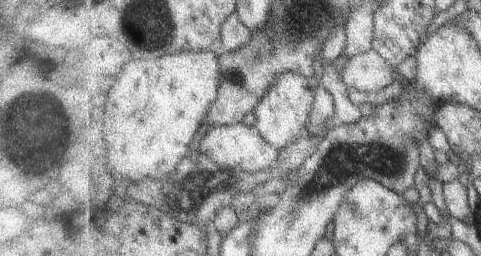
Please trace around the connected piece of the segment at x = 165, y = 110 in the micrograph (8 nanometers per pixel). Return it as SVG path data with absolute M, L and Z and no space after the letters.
M189 50L169 54L157 60L131 60L123 66L123 72L117 76L117 86L113 86L113 112L109 112L109 120L105 120L105 140L109 148L109 168L115 178L125 178L133 184L143 178L165 182L174 177L177 168L187 159L201 135L209 110L213 108L220 94L224 71L221 68L220 55L211 50Z

